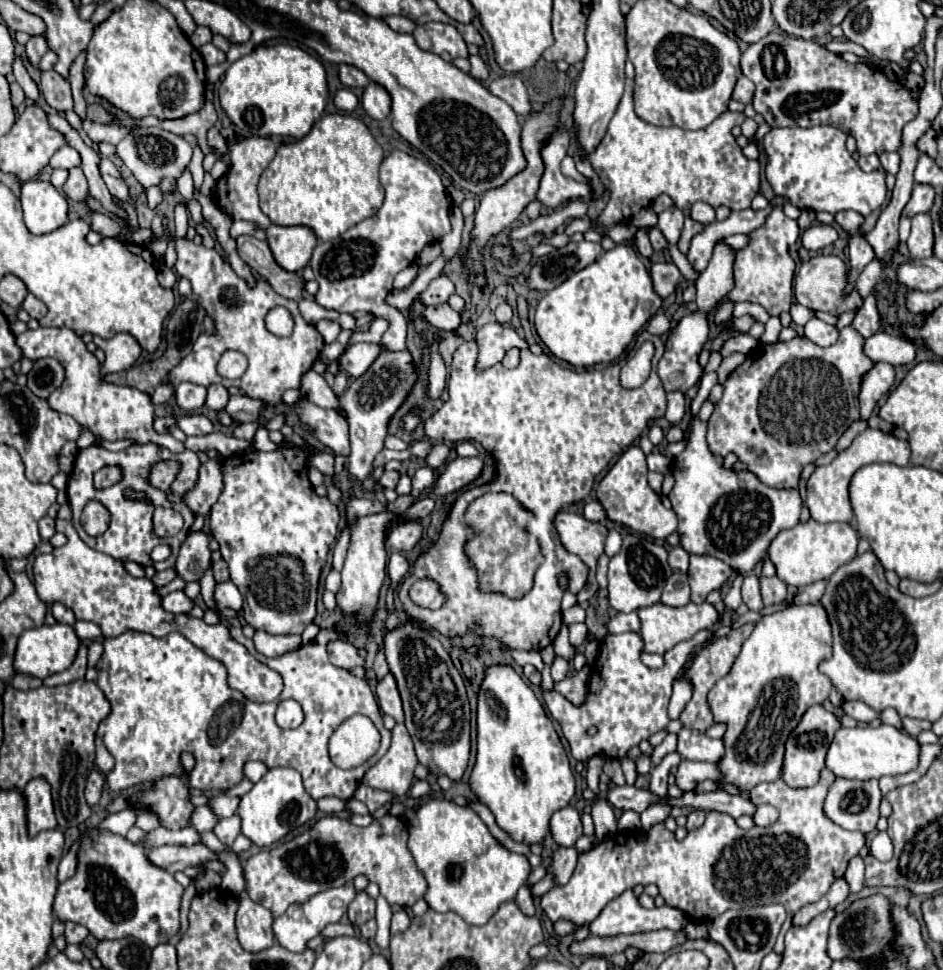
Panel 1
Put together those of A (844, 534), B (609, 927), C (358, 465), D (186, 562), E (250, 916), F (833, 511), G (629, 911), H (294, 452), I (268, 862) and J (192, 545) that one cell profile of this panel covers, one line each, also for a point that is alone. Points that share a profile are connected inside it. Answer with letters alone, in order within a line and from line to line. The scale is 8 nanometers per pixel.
A
B G
C
D J
E
F
H
I

